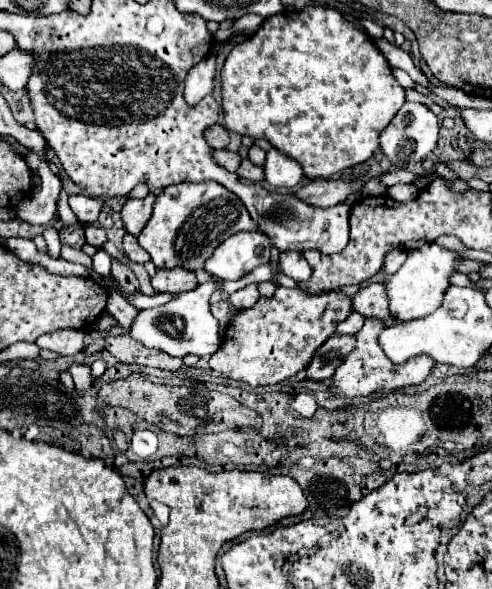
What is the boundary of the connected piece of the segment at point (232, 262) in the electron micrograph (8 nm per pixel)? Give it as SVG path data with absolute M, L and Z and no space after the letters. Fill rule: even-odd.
M242 231L236 233L232 237L228 237L224 243L220 243L214 251L214 255L204 263L204 269L216 277L216 279L224 279L224 281L238 281L244 275L248 275L250 271L254 271L258 265L264 265L270 261L270 239L260 233L260 231Z

